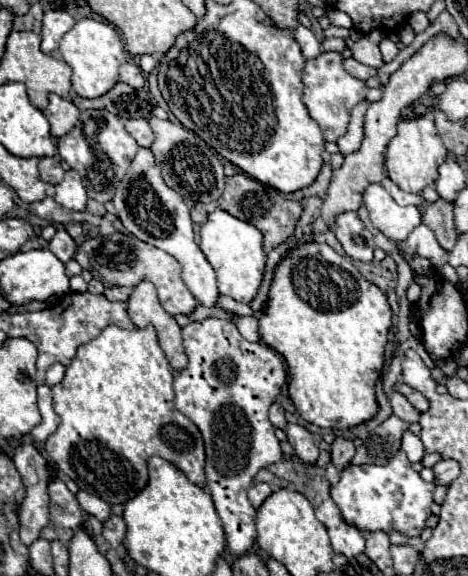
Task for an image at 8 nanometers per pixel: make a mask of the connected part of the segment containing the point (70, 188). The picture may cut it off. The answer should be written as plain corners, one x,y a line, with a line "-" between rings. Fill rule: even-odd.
66,171
64,179
54,187
54,199
72,211
84,211
86,209
86,189
80,181
80,175
76,171

